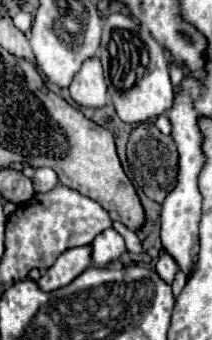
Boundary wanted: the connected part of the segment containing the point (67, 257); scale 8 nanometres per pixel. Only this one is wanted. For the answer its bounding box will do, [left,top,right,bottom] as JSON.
[38,246,90,292]

